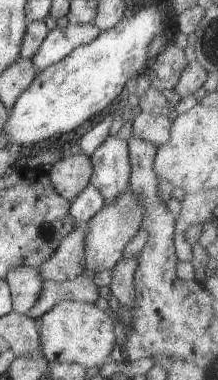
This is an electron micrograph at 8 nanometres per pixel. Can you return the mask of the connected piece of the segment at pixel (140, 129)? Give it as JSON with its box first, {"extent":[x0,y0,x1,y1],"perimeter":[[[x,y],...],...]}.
{"extent":[133,112,172,148],"perimeter":[[[141,112],[133,120],[133,136],[149,141],[157,148],[171,139],[172,121],[168,116],[159,116]]]}

